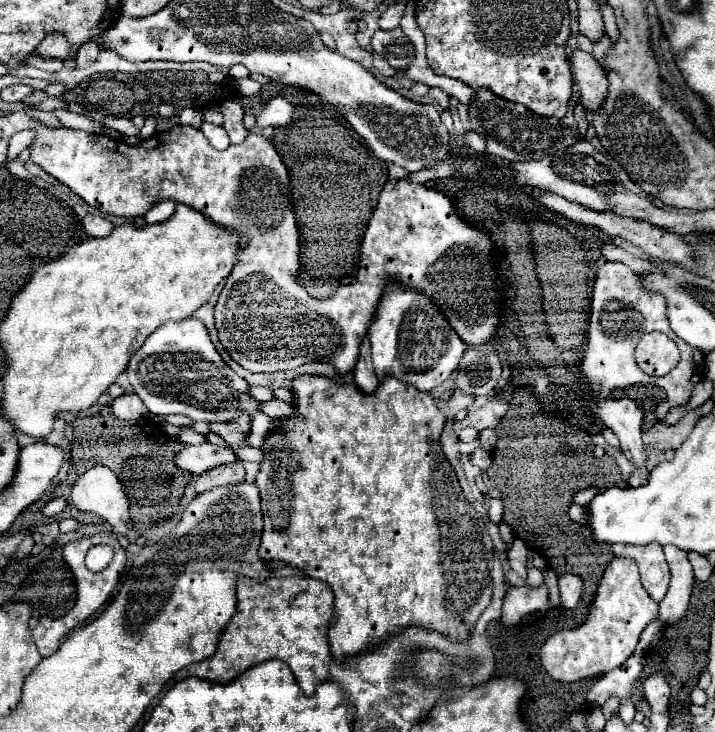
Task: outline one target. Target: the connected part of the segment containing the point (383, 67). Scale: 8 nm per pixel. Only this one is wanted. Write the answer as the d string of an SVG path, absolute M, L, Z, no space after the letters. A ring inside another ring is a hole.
M372 54L373 65L375 68L386 77L393 77L396 75L397 70L390 66L388 61L381 55Z

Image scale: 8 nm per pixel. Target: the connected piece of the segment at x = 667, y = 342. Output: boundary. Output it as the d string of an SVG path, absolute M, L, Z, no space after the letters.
M647 333L637 349L635 349L637 365L647 373L655 377L667 375L679 361L679 349L675 341L663 333Z

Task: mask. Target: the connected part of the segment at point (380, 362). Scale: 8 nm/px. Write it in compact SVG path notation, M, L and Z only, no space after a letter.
M391 281L387 289L383 289L367 335L373 347L377 377L391 375L427 393L451 377L465 353L465 343L439 311L437 303L399 281Z

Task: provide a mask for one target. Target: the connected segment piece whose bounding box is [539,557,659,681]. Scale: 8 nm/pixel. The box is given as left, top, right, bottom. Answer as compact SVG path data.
M615 557L603 573L589 619L579 629L551 635L541 647L541 663L547 673L559 681L605 675L625 663L625 659L633 653L645 625L657 619L657 611L659 605L647 595L639 581L637 565L631 559Z

